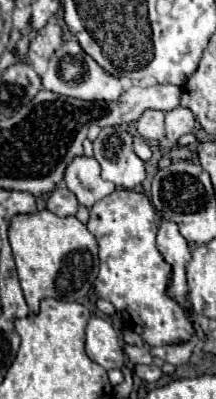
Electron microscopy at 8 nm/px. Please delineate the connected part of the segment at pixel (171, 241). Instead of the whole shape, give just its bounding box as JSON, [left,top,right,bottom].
[157,218,191,308]

